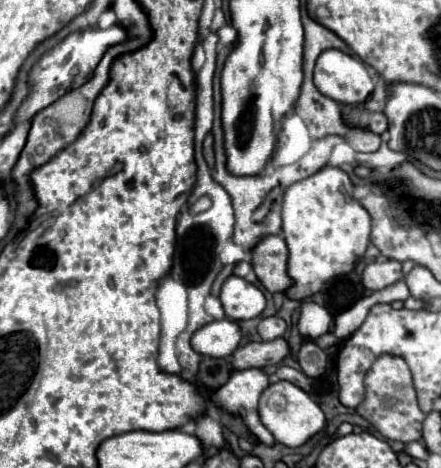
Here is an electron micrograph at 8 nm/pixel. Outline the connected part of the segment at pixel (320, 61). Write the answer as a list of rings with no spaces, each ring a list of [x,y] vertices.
[[[329,48],[317,58],[313,80],[323,96],[339,104],[361,106],[375,92],[367,64],[337,48]]]

